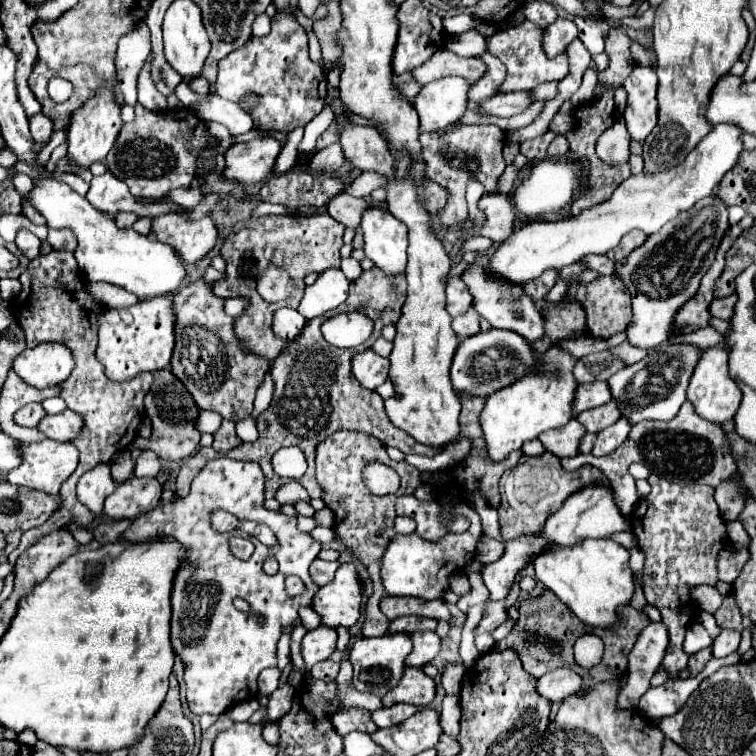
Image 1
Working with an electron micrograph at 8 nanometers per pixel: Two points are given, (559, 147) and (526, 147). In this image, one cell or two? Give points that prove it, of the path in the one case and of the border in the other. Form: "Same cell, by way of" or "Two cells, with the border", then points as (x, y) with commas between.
Two cells, with the border (547, 160), (547, 148), (549, 147), (550, 141), (553, 141), (554, 137), (556, 137), (557, 134)

